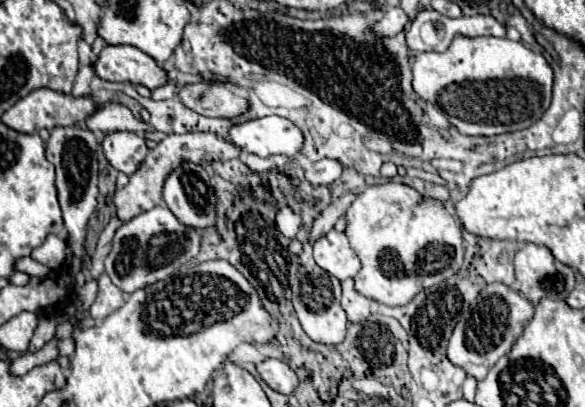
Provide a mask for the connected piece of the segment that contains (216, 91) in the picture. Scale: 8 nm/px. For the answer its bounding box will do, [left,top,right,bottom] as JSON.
[178,82,248,118]

